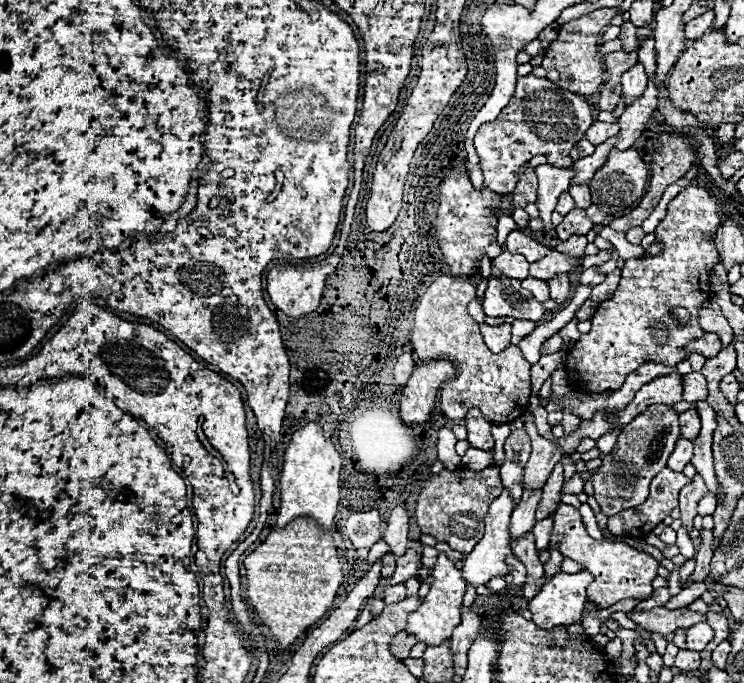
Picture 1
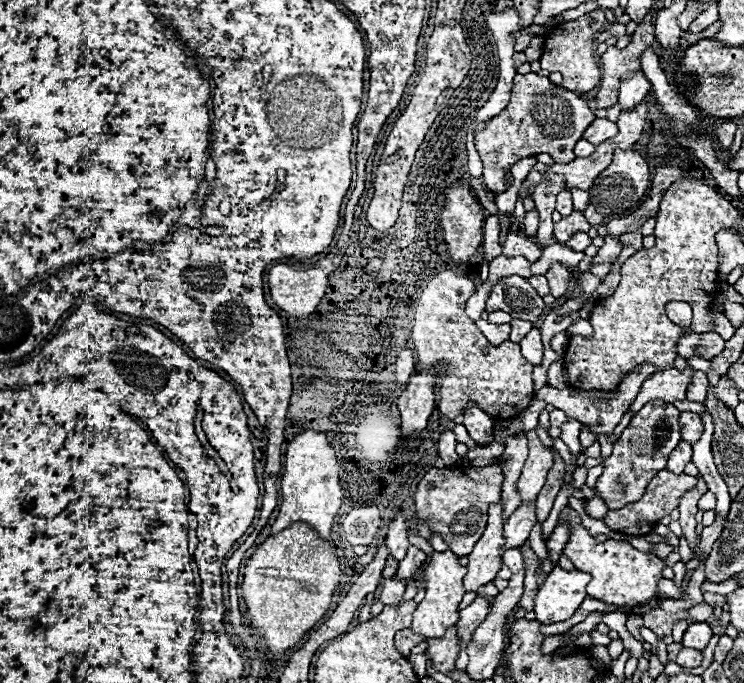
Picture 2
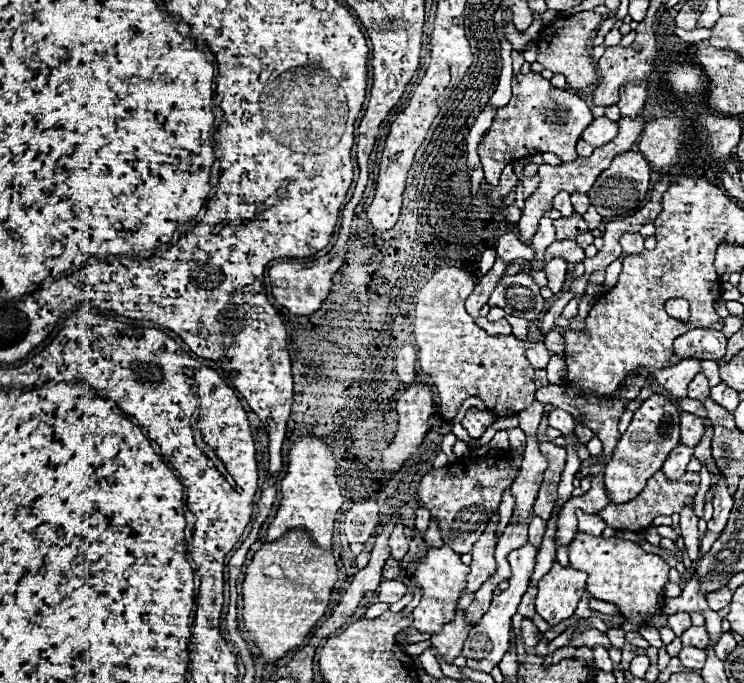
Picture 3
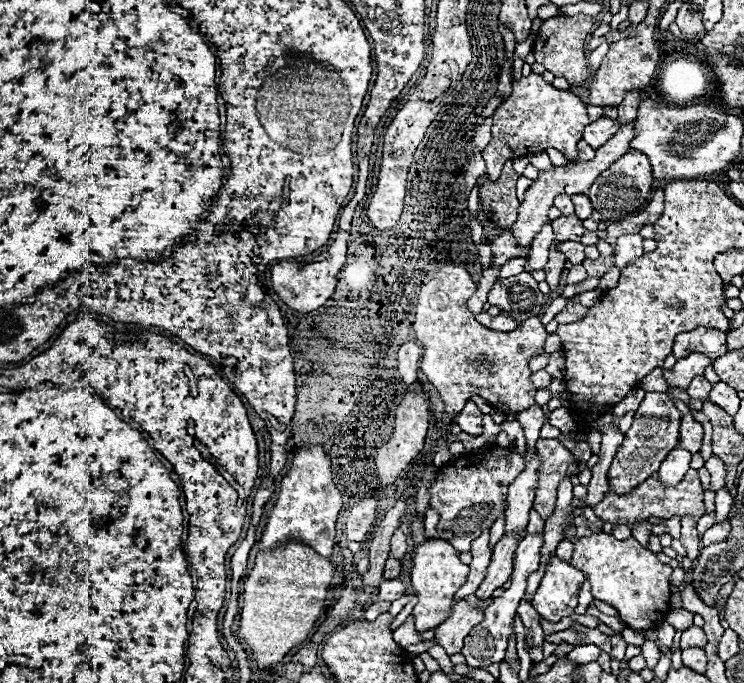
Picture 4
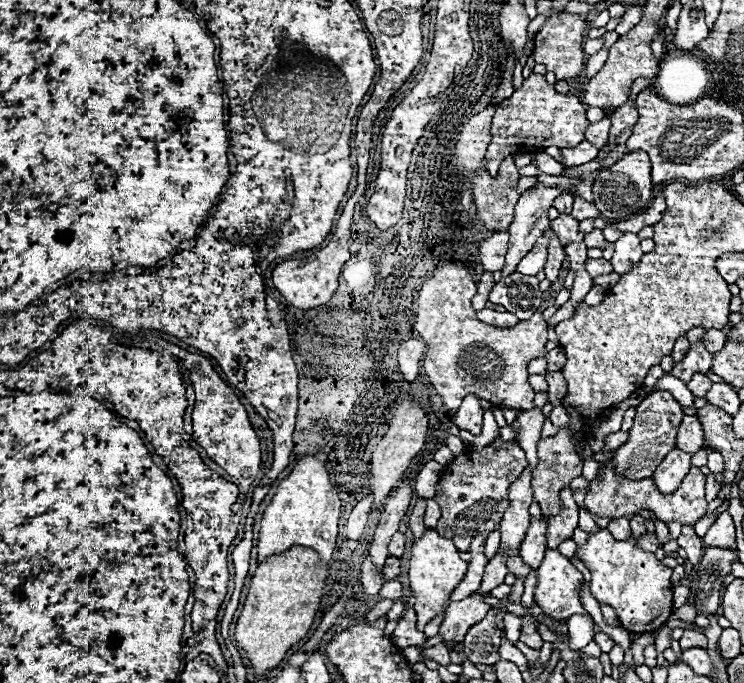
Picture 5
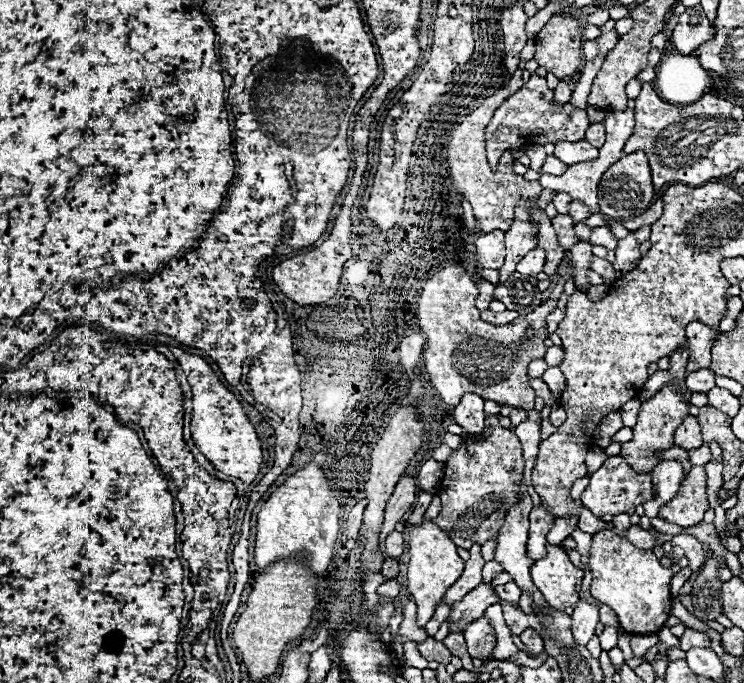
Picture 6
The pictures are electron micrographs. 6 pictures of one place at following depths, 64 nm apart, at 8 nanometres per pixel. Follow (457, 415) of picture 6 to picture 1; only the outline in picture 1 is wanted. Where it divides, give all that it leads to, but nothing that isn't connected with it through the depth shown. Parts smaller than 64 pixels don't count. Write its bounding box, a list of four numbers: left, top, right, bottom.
[466,408,494,450]

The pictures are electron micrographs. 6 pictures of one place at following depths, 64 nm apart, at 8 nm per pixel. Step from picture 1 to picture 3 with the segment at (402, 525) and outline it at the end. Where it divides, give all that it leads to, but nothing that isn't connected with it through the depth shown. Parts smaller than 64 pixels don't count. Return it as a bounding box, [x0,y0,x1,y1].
[388,526,410,560]

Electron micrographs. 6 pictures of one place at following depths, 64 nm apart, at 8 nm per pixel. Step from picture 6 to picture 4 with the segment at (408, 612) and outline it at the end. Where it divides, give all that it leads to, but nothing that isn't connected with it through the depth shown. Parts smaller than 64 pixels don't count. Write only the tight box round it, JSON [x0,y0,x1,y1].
[394,616,422,648]

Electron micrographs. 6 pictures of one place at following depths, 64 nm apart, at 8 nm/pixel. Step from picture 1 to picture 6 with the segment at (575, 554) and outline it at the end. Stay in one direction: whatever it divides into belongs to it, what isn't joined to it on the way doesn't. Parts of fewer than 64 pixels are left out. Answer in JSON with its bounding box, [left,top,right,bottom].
[588,530,672,634]

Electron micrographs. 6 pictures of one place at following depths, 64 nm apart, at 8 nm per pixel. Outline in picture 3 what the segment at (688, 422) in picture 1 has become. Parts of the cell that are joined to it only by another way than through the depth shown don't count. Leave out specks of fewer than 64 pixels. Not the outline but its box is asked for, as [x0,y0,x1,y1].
[680,412,704,448]

